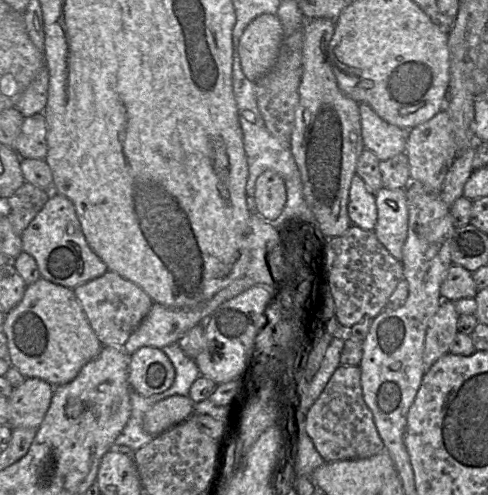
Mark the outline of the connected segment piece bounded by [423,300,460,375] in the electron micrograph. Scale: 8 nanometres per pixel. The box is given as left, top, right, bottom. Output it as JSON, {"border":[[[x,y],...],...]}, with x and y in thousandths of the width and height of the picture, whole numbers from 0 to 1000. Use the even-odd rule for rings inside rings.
{"border":[[[906,606],[895,630],[883,642],[871,675],[869,758],[902,721],[922,711],[922,699],[939,671],[941,638],[928,608]]]}

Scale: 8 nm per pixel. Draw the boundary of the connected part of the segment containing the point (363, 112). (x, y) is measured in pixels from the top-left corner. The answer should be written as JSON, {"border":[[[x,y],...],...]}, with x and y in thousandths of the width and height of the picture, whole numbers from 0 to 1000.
{"border":[[[736,208],[736,230],[746,297],[779,325],[832,309],[836,263],[793,248],[750,208]]]}

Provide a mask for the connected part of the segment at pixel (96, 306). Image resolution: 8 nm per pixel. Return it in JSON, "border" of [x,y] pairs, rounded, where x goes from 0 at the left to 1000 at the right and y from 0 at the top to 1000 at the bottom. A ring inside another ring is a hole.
{"border":[[[227,545],[150,586],[211,699],[254,701],[316,614],[291,582]]]}

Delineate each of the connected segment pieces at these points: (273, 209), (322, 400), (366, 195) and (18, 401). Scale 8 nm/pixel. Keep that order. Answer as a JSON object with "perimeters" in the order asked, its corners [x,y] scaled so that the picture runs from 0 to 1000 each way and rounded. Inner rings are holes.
{"perimeters":[[[[545,343],[525,364],[525,428],[545,446],[570,446],[588,402],[586,376],[564,345]]],[[[695,739],[625,844],[625,871],[666,933],[746,927],[789,911],[744,806],[736,739]]],[[[734,354],[723,356],[715,384],[713,434],[721,453],[746,465],[764,467],[773,448],[766,392]]],[[[53,764],[16,802],[16,861],[78,867],[102,820],[111,780],[80,764]]]]}

